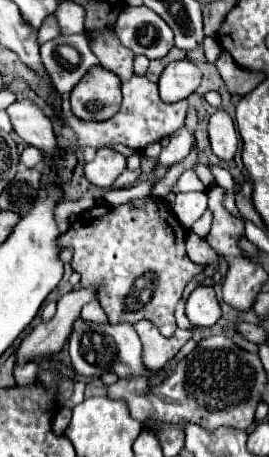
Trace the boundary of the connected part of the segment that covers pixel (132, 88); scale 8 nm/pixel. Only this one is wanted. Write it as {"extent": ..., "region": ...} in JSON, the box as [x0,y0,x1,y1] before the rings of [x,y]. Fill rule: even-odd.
{"extent":[65,75,189,149],"region":[[[133,75],[129,81],[121,83],[123,91],[123,101],[121,109],[117,115],[113,115],[107,121],[81,121],[75,115],[65,115],[65,125],[75,133],[75,145],[85,149],[85,147],[111,147],[111,145],[127,145],[133,149],[145,149],[153,141],[161,141],[161,137],[167,137],[181,129],[185,125],[185,117],[189,111],[187,101],[177,101],[177,103],[163,103],[157,93],[157,85],[151,83],[145,75]]]}

